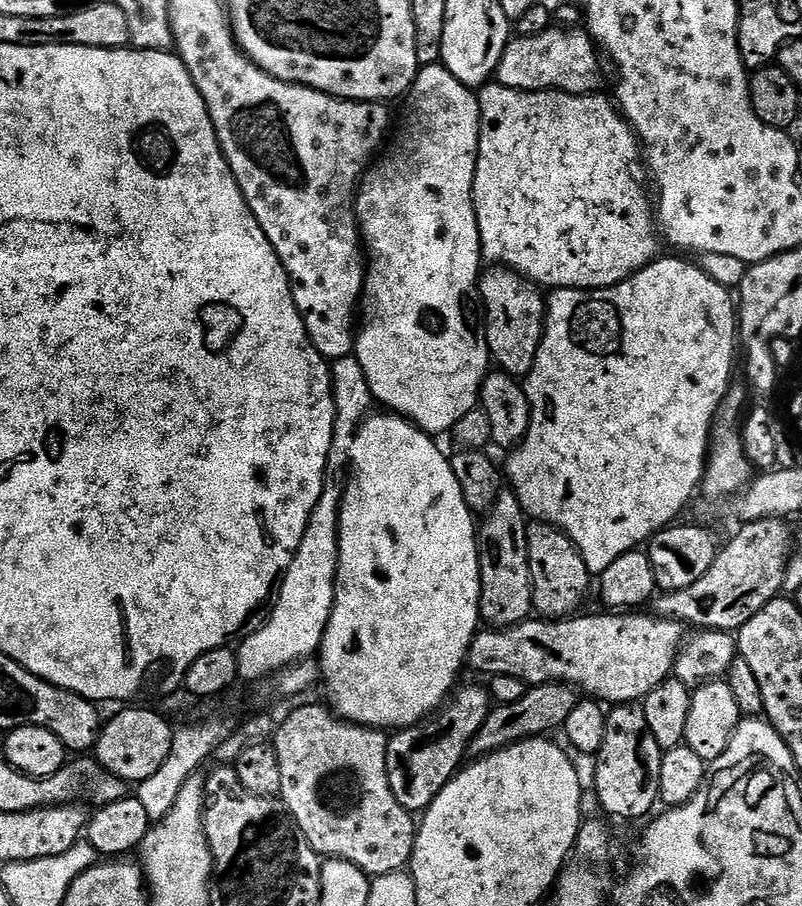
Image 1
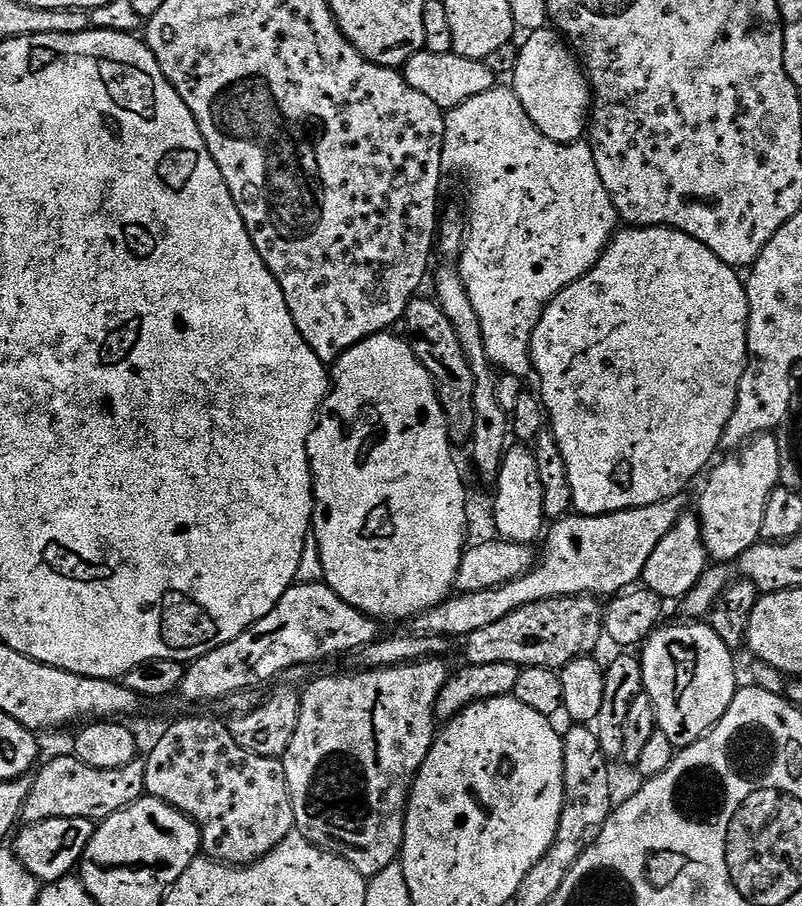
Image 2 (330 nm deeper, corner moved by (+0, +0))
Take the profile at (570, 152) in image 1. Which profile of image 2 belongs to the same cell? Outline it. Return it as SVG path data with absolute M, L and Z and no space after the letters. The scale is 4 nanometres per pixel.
M497 86L486 90L486 94L478 94L478 98L470 98L466 102L462 102L462 106L447 109L444 117L442 166L449 177L451 175L461 176L465 186L468 187L466 235L464 246L460 249L458 257L458 271L466 286L466 294L470 294L470 306L474 306L474 314L478 314L478 322L482 322L482 338L486 342L488 362L493 369L499 370L501 373L521 378L531 377L534 372L532 335L546 306L562 289L585 276L600 261L600 256L608 249L608 243L618 231L616 207L606 186L602 186L602 178L598 178L598 166L594 166L592 147L586 142L559 144L546 138L546 134L542 134L542 130L538 130L538 126L534 126L534 122L530 122L530 114L526 114L526 110L522 110L522 102L518 102L518 94L515 90L511 86L504 86L504 88Z

